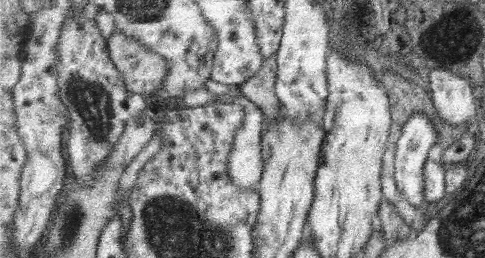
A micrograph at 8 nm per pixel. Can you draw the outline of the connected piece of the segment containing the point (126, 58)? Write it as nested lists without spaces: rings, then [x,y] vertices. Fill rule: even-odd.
[[[118,28],[109,37],[108,46],[112,61],[132,93],[147,95],[165,86],[163,81],[169,75],[169,65],[159,53]]]

